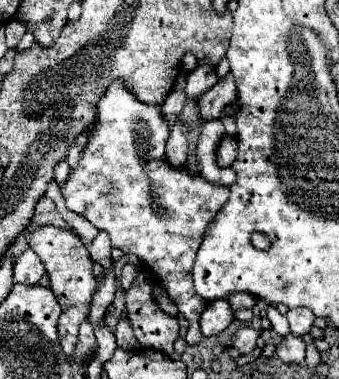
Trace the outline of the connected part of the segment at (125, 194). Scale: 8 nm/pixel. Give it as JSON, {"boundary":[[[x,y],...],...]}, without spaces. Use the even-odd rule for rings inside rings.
{"boundary":[[[112,83],[108,87],[108,91],[104,93],[104,97],[98,101],[98,121],[96,125],[92,127],[90,135],[88,135],[88,145],[86,145],[86,151],[82,153],[82,159],[78,163],[76,169],[70,171],[70,177],[62,189],[62,195],[66,199],[66,207],[74,213],[80,213],[82,217],[86,217],[96,229],[102,229],[110,235],[112,239],[112,247],[118,247],[122,249],[124,253],[134,253],[138,255],[142,261],[144,261],[144,267],[148,269],[150,267],[150,273],[156,281],[160,281],[168,293],[170,293],[170,299],[176,303],[178,311],[190,321],[190,327],[188,327],[188,333],[186,333],[186,343],[188,345],[196,345],[200,339],[202,339],[202,333],[200,333],[200,327],[198,327],[198,319],[200,319],[200,313],[206,309],[206,301],[200,299],[194,291],[194,285],[192,285],[192,263],[194,263],[194,257],[196,257],[196,251],[198,251],[198,245],[202,243],[202,237],[204,237],[204,231],[208,227],[208,223],[214,219],[214,215],[220,211],[220,207],[226,203],[228,199],[228,187],[218,187],[218,185],[212,185],[212,183],[206,183],[204,179],[196,177],[196,175],[190,175],[186,169],[172,169],[168,167],[168,163],[164,161],[164,147],[166,147],[166,139],[170,135],[170,129],[168,129],[168,123],[164,121],[162,113],[160,113],[160,105],[146,105],[146,103],[140,103],[134,95],[130,95],[130,89],[124,87],[122,83]]]}

